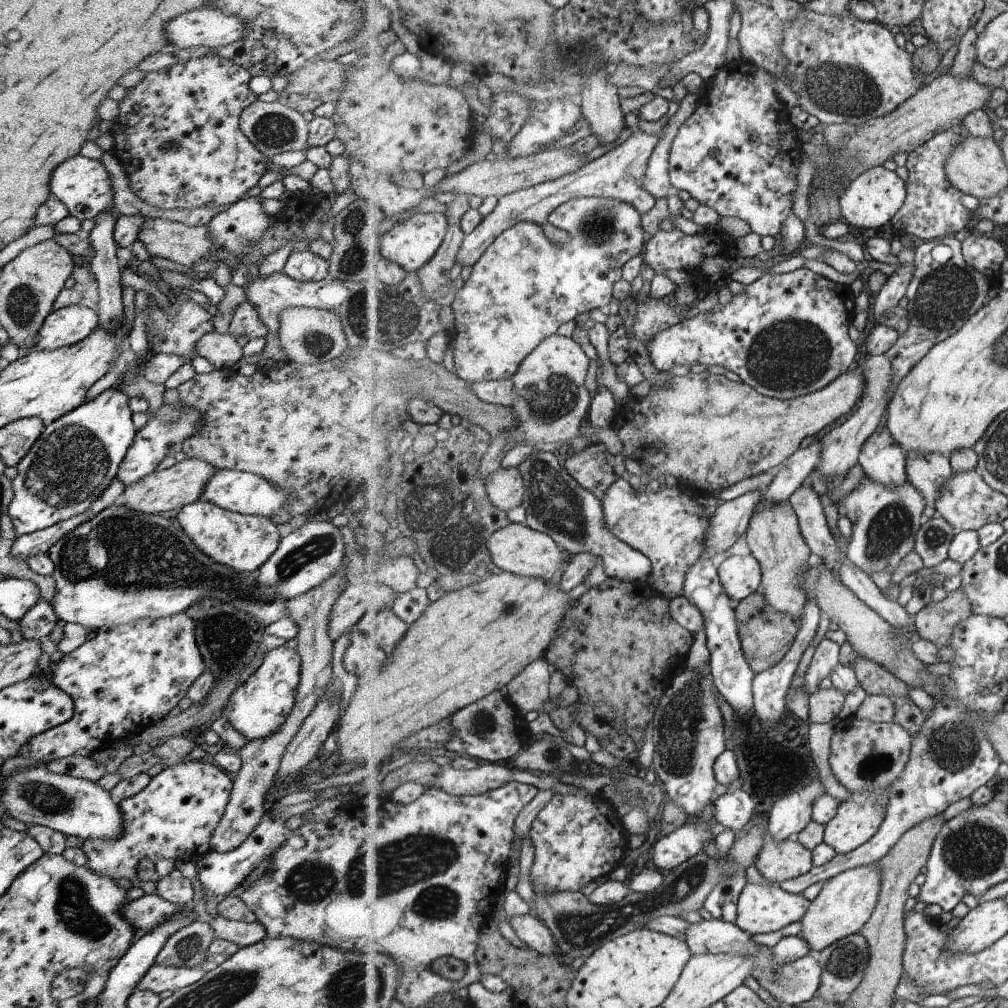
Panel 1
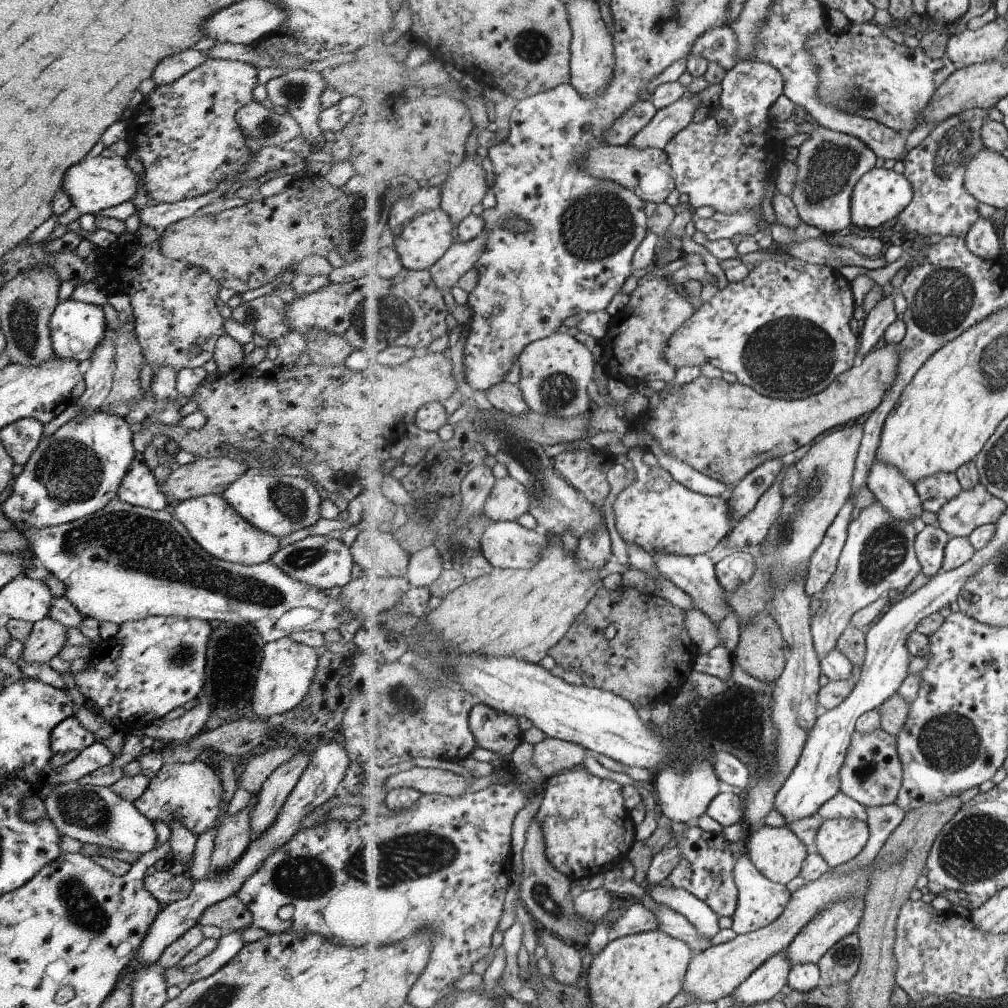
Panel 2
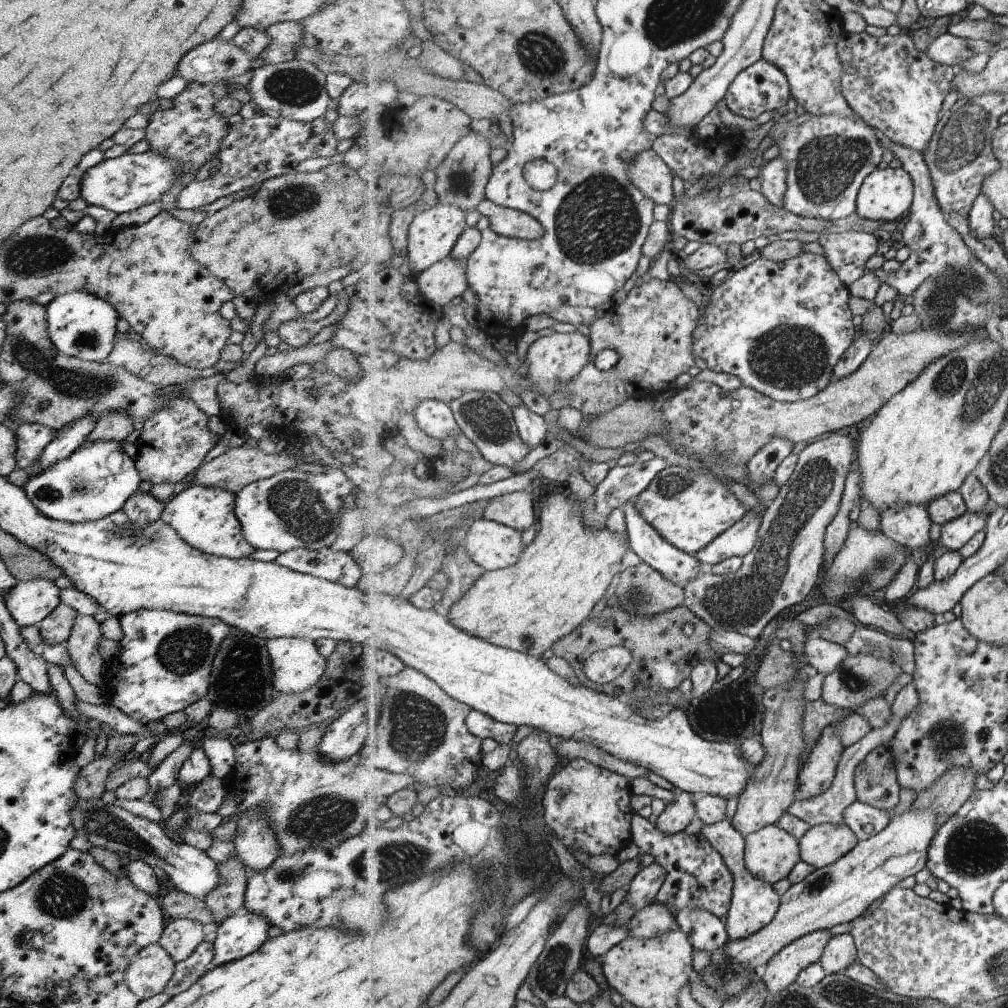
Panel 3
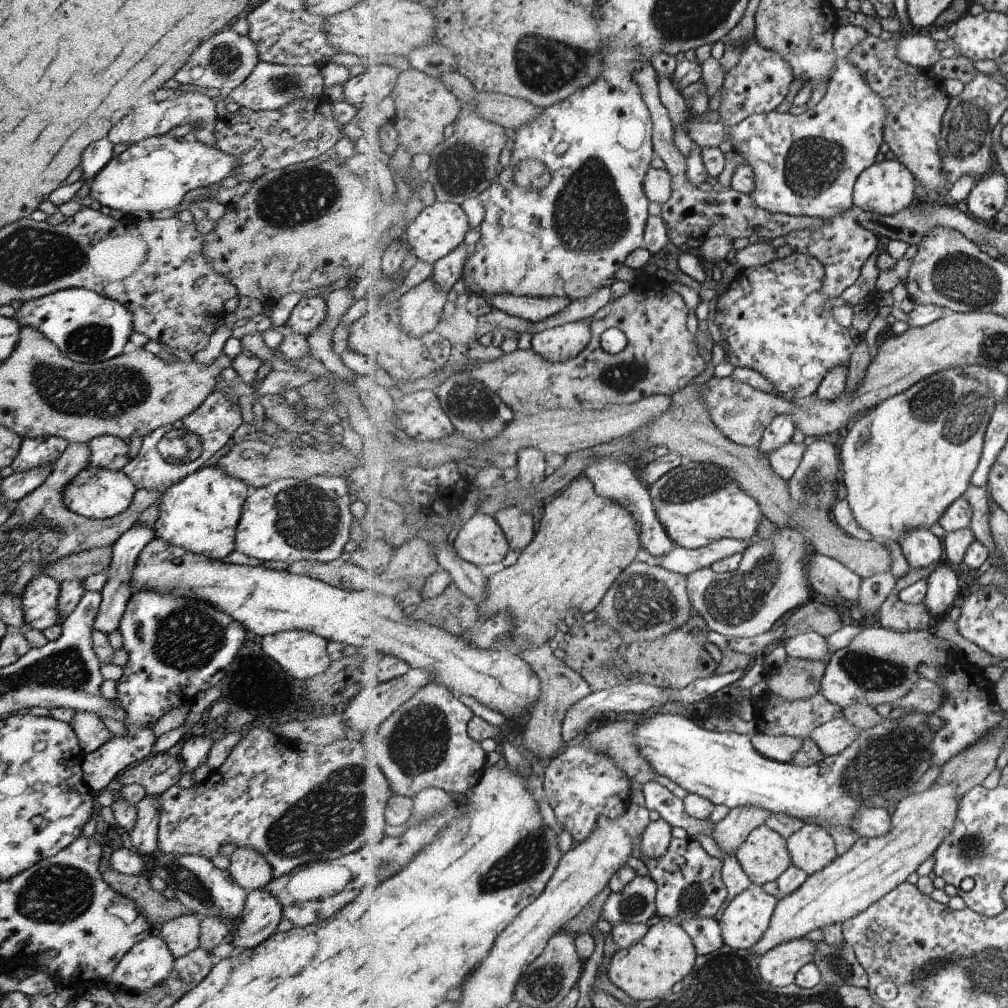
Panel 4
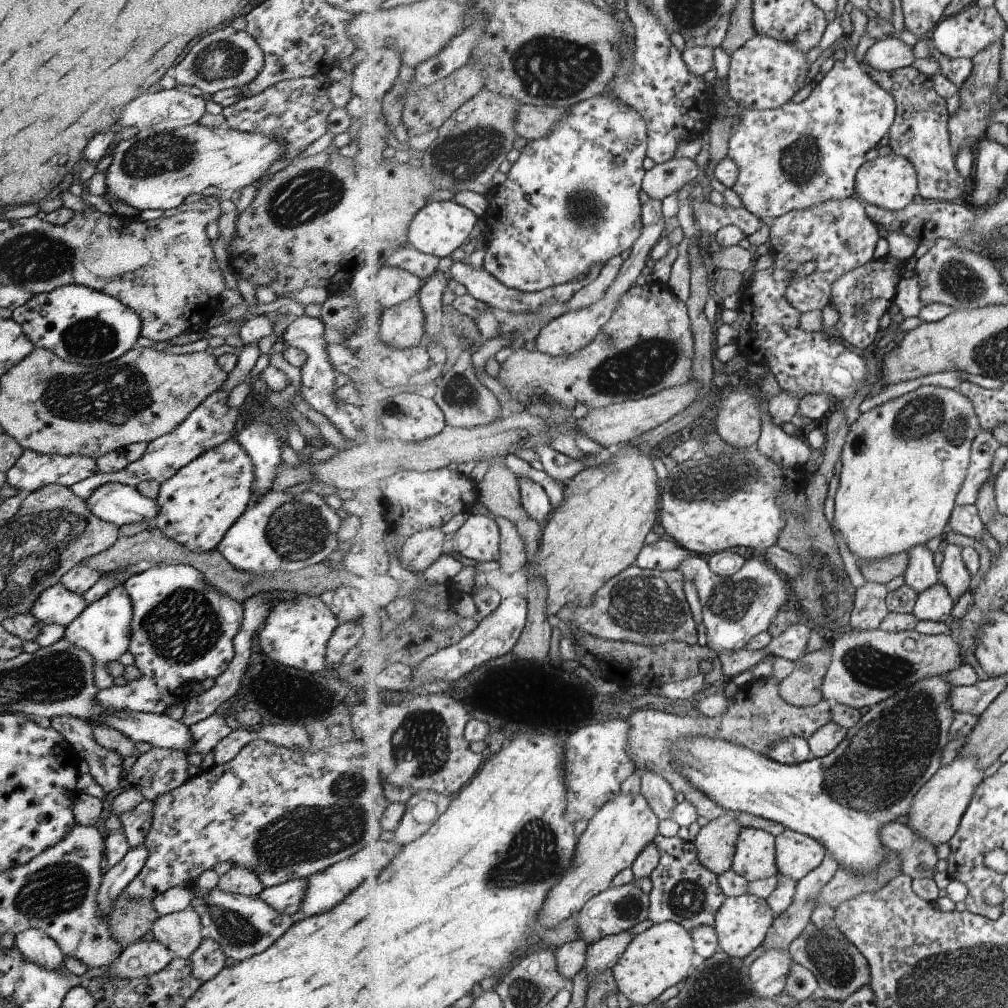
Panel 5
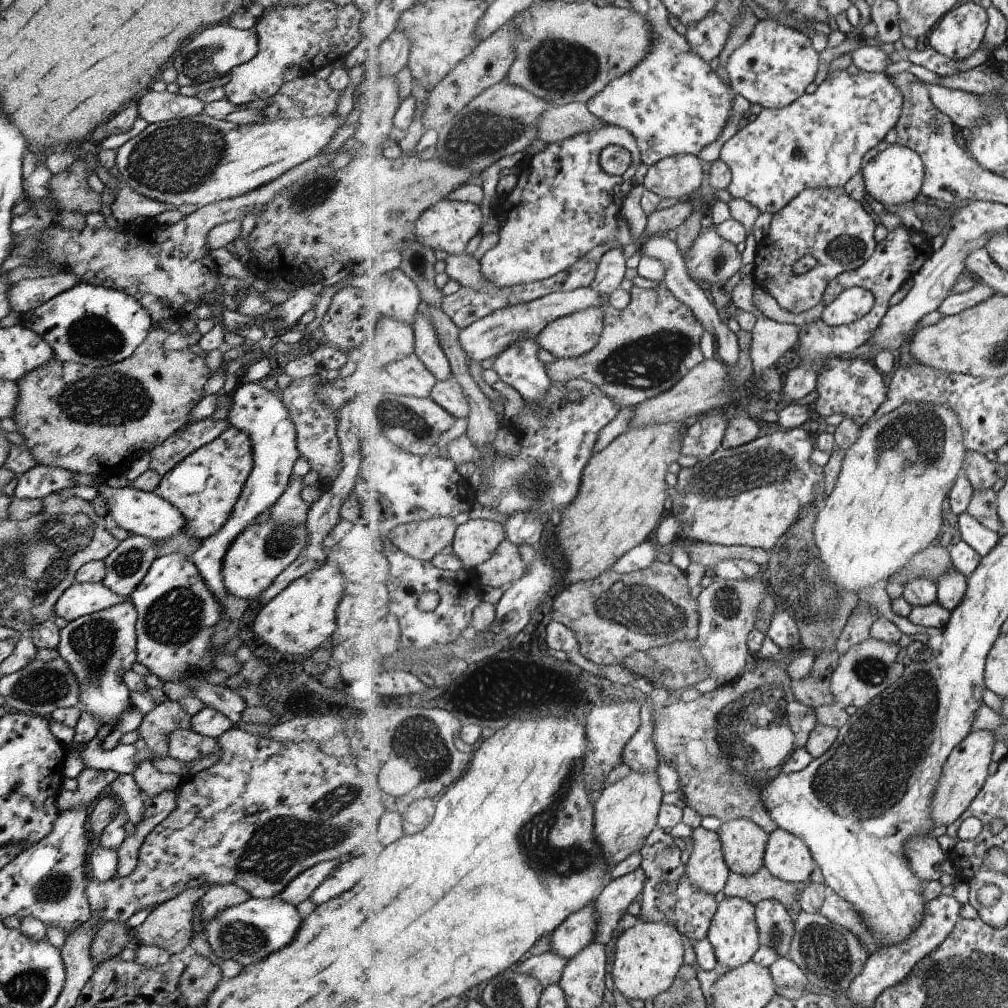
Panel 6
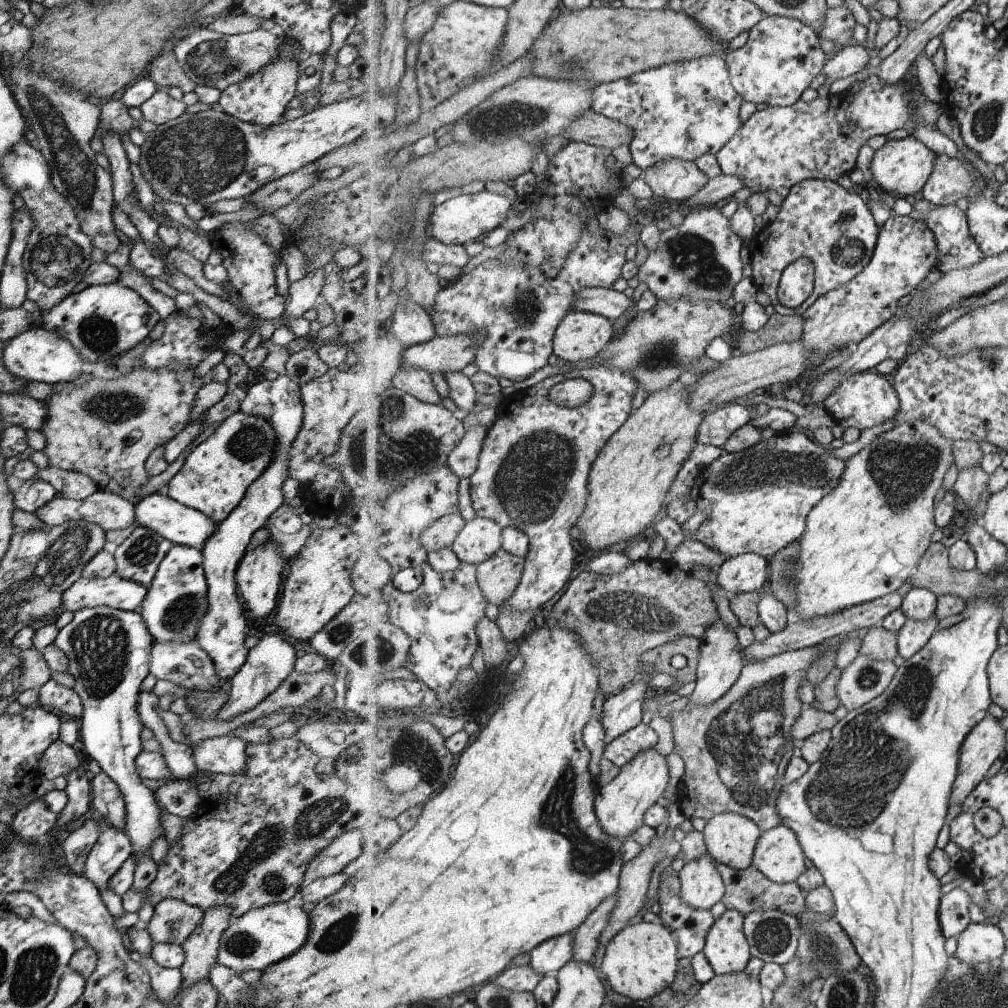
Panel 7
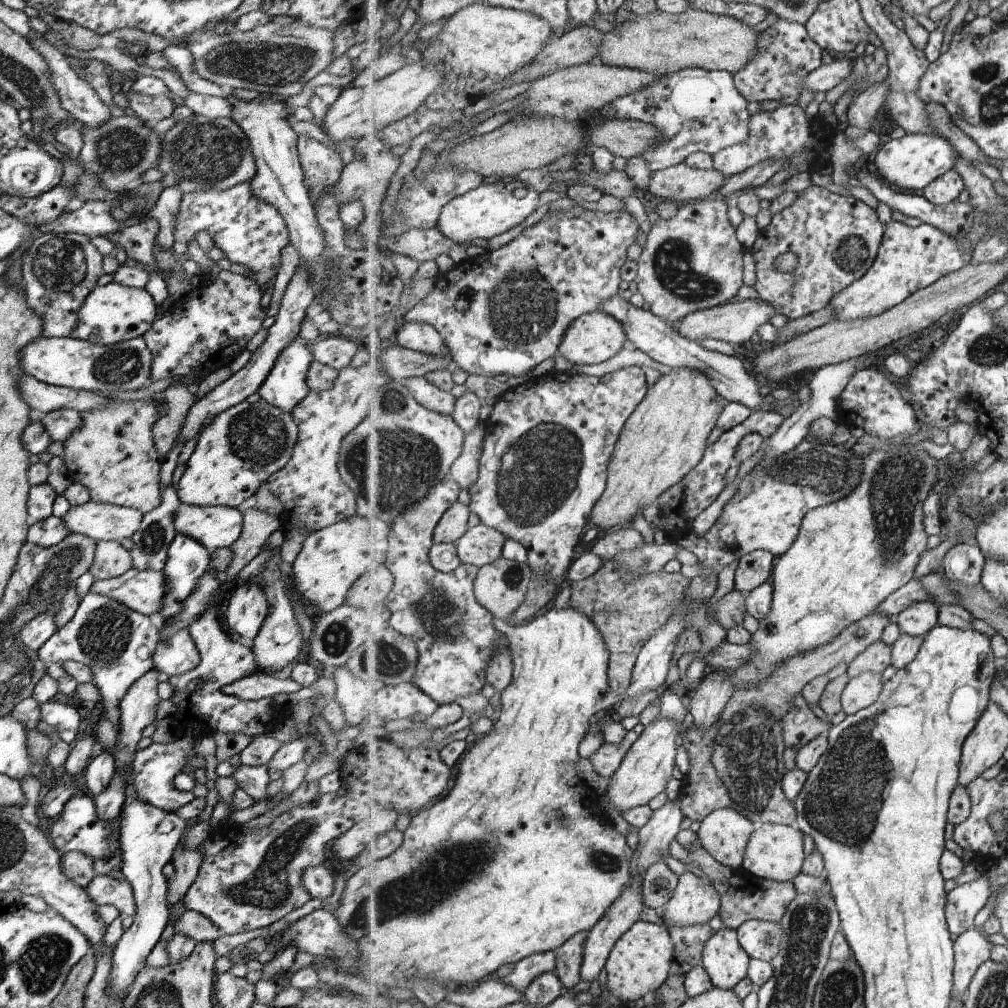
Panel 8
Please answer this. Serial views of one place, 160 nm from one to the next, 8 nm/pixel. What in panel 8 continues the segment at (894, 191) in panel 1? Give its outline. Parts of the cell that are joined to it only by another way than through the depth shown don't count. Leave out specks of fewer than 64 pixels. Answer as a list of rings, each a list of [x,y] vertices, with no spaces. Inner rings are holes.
[[[908,133],[900,139],[887,139],[878,150],[874,164],[885,182],[895,184],[901,190],[919,192],[955,168],[959,157],[961,154],[955,146],[943,136]]]

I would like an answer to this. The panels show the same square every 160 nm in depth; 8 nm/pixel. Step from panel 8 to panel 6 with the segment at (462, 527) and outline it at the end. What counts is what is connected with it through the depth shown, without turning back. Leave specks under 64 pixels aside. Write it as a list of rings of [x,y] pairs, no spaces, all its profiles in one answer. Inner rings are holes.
[[[437,516],[399,526],[392,539],[406,554],[432,562],[441,552],[451,549],[459,526],[453,517]]]

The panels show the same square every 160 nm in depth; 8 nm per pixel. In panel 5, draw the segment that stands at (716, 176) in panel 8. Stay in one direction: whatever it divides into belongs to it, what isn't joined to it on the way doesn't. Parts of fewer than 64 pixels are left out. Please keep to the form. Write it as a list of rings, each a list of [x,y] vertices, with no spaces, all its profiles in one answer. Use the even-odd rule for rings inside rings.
[[[674,158],[665,163],[657,163],[646,172],[643,180],[643,192],[650,198],[665,200],[693,182],[699,176],[699,166],[689,158]]]

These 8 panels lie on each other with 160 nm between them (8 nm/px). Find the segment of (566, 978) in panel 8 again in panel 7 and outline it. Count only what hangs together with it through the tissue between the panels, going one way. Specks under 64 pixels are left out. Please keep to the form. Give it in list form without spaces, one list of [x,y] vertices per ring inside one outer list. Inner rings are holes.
[[[619,892],[608,896],[605,902],[595,908],[577,930],[574,944],[576,953],[573,959],[588,963],[593,961],[593,956],[595,956],[595,952],[600,946],[600,938],[609,926],[613,911],[618,905],[619,897]]]

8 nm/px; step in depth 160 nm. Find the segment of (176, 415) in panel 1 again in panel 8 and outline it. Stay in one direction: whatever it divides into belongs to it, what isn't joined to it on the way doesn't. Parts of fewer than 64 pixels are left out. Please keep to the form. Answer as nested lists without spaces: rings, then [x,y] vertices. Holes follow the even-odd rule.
[[[87,593],[78,602],[65,626],[57,629],[36,650],[39,660],[46,666],[50,663],[77,661],[89,667],[92,675],[90,682],[100,696],[100,701],[90,706],[97,716],[92,734],[103,751],[111,753],[118,744],[119,701],[135,680],[153,668],[152,654],[160,640],[158,629],[154,619],[147,615],[124,607],[106,596]],[[130,768],[126,770],[126,787],[120,819],[118,820],[118,846],[122,865],[120,870],[124,879],[129,883],[134,898],[134,915],[131,925],[123,931],[112,948],[112,969],[108,991],[110,997],[125,998],[135,975],[143,968],[147,955],[158,942],[163,928],[169,920],[166,907],[166,879],[161,874],[162,866],[170,863],[170,858],[183,834],[186,821],[175,813],[152,807],[141,799],[134,797],[135,787],[130,776]]]

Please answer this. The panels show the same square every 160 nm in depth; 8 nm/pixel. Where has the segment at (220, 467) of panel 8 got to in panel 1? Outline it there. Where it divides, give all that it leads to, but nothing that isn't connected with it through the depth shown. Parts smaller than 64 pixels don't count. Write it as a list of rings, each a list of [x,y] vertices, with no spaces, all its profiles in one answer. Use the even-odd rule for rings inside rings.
[[[201,500],[182,506],[173,516],[201,553],[237,572],[255,572],[275,552],[280,539],[276,524],[264,516],[234,513]]]

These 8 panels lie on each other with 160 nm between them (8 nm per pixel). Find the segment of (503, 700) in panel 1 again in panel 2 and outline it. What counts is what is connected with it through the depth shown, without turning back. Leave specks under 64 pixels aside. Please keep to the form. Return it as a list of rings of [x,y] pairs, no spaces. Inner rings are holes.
[[[478,703],[470,715],[471,731],[474,733],[476,744],[508,759],[523,742],[523,733],[515,717],[497,712],[487,704]]]

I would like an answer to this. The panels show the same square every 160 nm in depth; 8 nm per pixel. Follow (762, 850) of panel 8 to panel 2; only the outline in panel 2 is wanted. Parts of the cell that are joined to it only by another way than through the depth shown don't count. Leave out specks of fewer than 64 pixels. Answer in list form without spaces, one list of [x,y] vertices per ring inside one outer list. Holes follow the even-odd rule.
[[[859,818],[827,820],[817,832],[815,852],[835,868],[863,852],[869,842],[869,832],[869,824]]]

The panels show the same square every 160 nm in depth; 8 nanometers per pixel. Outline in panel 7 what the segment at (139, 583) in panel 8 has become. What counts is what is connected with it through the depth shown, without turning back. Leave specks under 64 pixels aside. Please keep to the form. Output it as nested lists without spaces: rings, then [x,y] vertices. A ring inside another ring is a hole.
[[[115,572],[104,579],[81,576],[63,591],[62,610],[74,613],[85,607],[105,605],[124,611],[138,611],[145,593],[146,587],[119,578]]]

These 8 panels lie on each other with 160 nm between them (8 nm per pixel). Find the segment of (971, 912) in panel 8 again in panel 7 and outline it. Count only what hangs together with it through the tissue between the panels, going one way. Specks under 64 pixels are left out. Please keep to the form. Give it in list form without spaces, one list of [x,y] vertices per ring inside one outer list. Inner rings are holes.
[[[959,887],[944,894],[941,899],[939,918],[946,938],[960,936],[971,922],[971,896]]]

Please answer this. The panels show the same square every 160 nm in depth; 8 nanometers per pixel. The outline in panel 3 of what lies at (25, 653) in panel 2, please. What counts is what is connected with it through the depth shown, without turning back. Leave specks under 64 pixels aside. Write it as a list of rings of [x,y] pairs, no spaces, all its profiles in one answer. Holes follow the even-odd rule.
[[[59,603],[51,612],[37,624],[42,643],[61,644],[68,640],[73,617],[76,611],[63,603]]]

